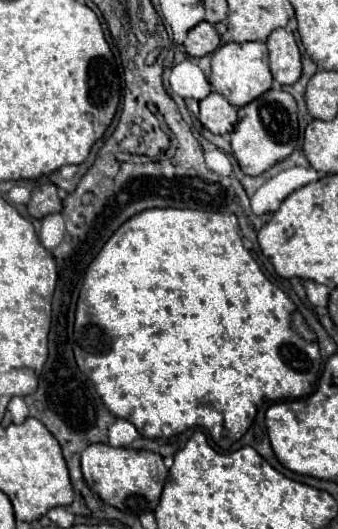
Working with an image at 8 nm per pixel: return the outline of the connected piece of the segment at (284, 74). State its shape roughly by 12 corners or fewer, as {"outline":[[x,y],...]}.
{"outline":[[292,32],[268,36],[270,70],[282,86],[302,74],[300,52]]}

